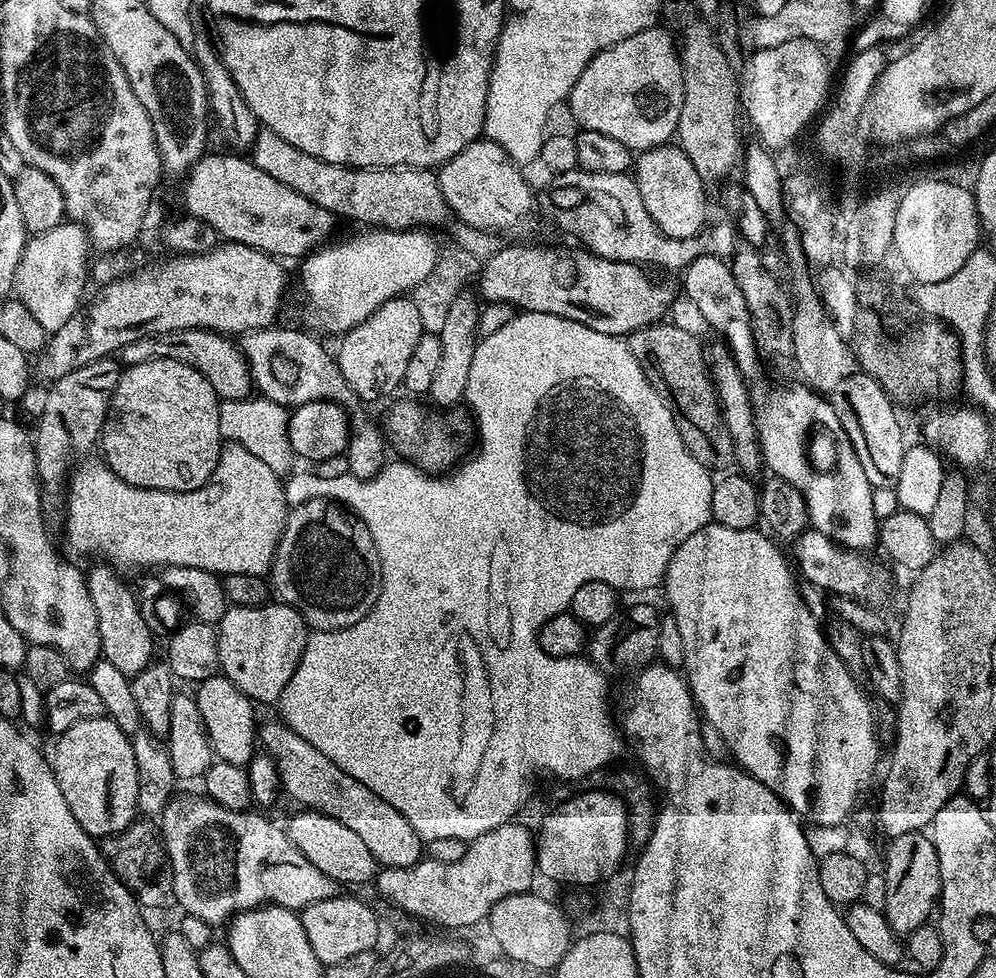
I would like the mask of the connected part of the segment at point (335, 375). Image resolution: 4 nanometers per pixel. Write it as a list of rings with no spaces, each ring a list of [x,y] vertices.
[[[280,327],[245,332],[238,340],[238,347],[248,363],[255,391],[261,397],[272,400],[287,410],[319,400],[331,400],[345,410],[361,407],[360,396],[354,394],[346,378],[342,378],[342,370],[335,355],[331,351],[327,352],[311,331],[299,332],[296,328]]]

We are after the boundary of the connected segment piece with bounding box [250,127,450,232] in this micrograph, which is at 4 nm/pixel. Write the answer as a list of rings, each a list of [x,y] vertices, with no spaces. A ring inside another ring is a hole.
[[[261,127],[250,149],[250,158],[260,170],[278,178],[282,186],[298,190],[302,198],[310,198],[314,206],[330,210],[341,221],[353,220],[356,226],[388,228],[392,232],[428,230],[431,224],[449,219],[448,203],[442,198],[436,172],[418,166],[386,166],[385,168],[347,168],[344,164],[326,162],[290,146],[286,138]],[[344,219],[344,220],[343,220]]]

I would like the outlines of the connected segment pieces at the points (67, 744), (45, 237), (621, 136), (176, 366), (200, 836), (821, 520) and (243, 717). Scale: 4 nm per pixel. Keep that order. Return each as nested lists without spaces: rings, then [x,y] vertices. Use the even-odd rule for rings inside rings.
[[[107,716],[82,719],[59,733],[50,758],[71,814],[88,834],[103,839],[121,832],[138,814],[138,774],[131,737]]]
[[[65,220],[52,230],[35,233],[25,241],[22,258],[19,260],[18,270],[15,271],[14,294],[48,334],[61,329],[63,323],[68,322],[81,307],[84,286],[86,282],[88,283],[90,272],[88,252],[90,253],[91,248],[87,227],[80,222],[71,220]]]
[[[660,27],[643,28],[614,46],[601,48],[589,59],[578,82],[574,82],[574,86],[569,90],[566,101],[566,107],[572,111],[572,116],[580,123],[581,129],[598,130],[598,134],[606,134],[606,138],[622,142],[622,146],[636,154],[669,143],[676,134],[678,114],[682,114],[684,83],[678,40],[673,33],[671,36],[666,29]]]
[[[151,360],[127,365],[121,371],[108,417],[100,434],[99,447],[104,447],[103,463],[130,486],[167,492],[198,490],[210,479],[220,457],[222,439],[218,416],[221,399],[214,386],[198,370],[173,360]]]
[[[173,795],[158,818],[158,831],[168,852],[168,865],[172,868],[172,895],[185,913],[197,915],[211,926],[224,926],[236,915],[251,908],[277,904],[283,908],[302,910],[314,902],[337,895],[336,881],[326,878],[318,866],[306,859],[306,854],[290,842],[287,831],[272,820],[259,816],[253,810],[235,812],[221,804],[215,804],[207,795]]]
[[[802,382],[788,384],[781,392],[771,392],[764,388],[754,396],[756,412],[756,429],[760,439],[760,453],[764,456],[764,468],[771,475],[782,478],[794,486],[802,494],[808,507],[808,522],[817,528],[826,538],[843,548],[854,552],[867,553],[867,548],[875,549],[878,544],[878,521],[874,514],[872,487],[866,478],[866,470],[862,470],[862,462],[858,462],[858,454],[854,454],[854,446],[850,438],[846,438],[846,430],[842,430],[842,422],[838,422],[838,414],[834,414],[834,406],[827,395],[815,392]]]
[[[222,674],[212,676],[208,680],[199,681],[194,695],[198,702],[198,710],[202,710],[202,723],[216,760],[225,760],[234,766],[247,766],[258,752],[258,719],[257,705],[234,682],[230,682]]]

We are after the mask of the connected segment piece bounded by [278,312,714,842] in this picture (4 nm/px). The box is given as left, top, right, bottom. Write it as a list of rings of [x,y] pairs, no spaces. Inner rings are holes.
[[[520,312],[513,315],[512,320],[506,322],[506,326],[502,326],[502,330],[497,330],[495,334],[483,337],[477,343],[474,350],[474,363],[470,365],[470,382],[466,382],[464,400],[466,404],[472,407],[472,416],[476,419],[476,432],[480,435],[480,445],[477,446],[472,460],[466,461],[465,464],[457,463],[447,474],[428,475],[411,461],[396,458],[394,462],[392,460],[387,461],[384,467],[380,468],[378,474],[370,479],[360,479],[351,474],[343,474],[344,476],[311,476],[308,472],[298,472],[296,470],[284,480],[286,502],[290,506],[327,498],[343,504],[344,507],[360,518],[368,531],[370,531],[375,549],[378,550],[380,593],[374,602],[374,606],[361,620],[354,622],[354,626],[346,626],[342,630],[334,630],[333,632],[313,631],[309,635],[302,658],[298,662],[298,670],[294,670],[294,678],[290,678],[290,682],[286,682],[286,690],[282,690],[280,695],[278,701],[278,709],[280,708],[280,712],[278,712],[279,719],[291,726],[298,734],[302,734],[302,738],[309,740],[314,746],[314,750],[322,750],[322,754],[326,754],[326,758],[330,758],[330,762],[334,762],[334,766],[346,770],[346,774],[350,774],[350,778],[358,778],[358,782],[362,782],[362,786],[374,790],[374,794],[378,794],[378,798],[390,802],[390,806],[394,806],[394,810],[398,810],[402,814],[402,818],[406,818],[406,822],[410,822],[410,826],[414,826],[414,830],[420,835],[421,841],[424,842],[428,842],[428,840],[464,840],[463,842],[471,842],[482,834],[486,834],[490,830],[507,823],[511,819],[510,812],[512,814],[519,813],[529,797],[533,795],[532,775],[535,772],[553,772],[554,775],[561,776],[559,778],[561,781],[573,782],[572,780],[580,780],[583,776],[584,779],[591,777],[592,773],[607,769],[611,765],[608,763],[620,752],[622,736],[614,723],[613,713],[612,716],[608,713],[609,677],[605,673],[598,671],[595,664],[587,658],[581,658],[580,656],[554,658],[550,654],[546,654],[538,642],[540,628],[550,618],[557,616],[559,612],[569,611],[574,598],[574,590],[578,590],[578,586],[582,586],[586,582],[606,582],[606,586],[617,589],[624,594],[627,594],[627,592],[644,592],[647,588],[659,589],[664,583],[664,575],[674,550],[679,544],[686,542],[686,538],[690,538],[690,534],[702,530],[712,520],[713,473],[706,466],[702,466],[702,462],[698,462],[698,458],[694,458],[694,454],[690,454],[690,450],[686,450],[686,446],[682,442],[682,434],[678,434],[678,426],[674,422],[670,410],[666,410],[666,402],[662,402],[662,398],[658,398],[658,390],[654,390],[654,386],[650,386],[650,382],[646,382],[646,374],[642,374],[642,366],[638,366],[638,358],[634,358],[634,354],[630,354],[627,339],[611,336],[610,334],[598,334],[598,330],[590,330],[590,326],[582,326],[582,322],[570,322],[570,318],[558,318],[554,314]]]

